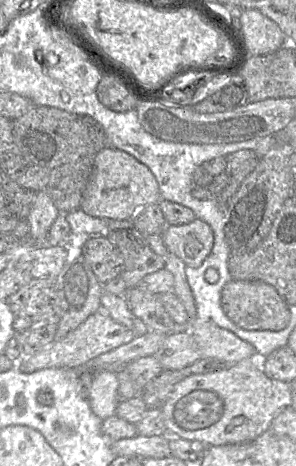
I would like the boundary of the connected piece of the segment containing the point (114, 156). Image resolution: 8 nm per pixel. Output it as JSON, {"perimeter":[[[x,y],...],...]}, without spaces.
{"perimeter":[[[107,146],[95,157],[80,209],[90,216],[106,220],[131,220],[140,209],[158,204],[160,200],[159,185],[151,170],[132,155]]]}

